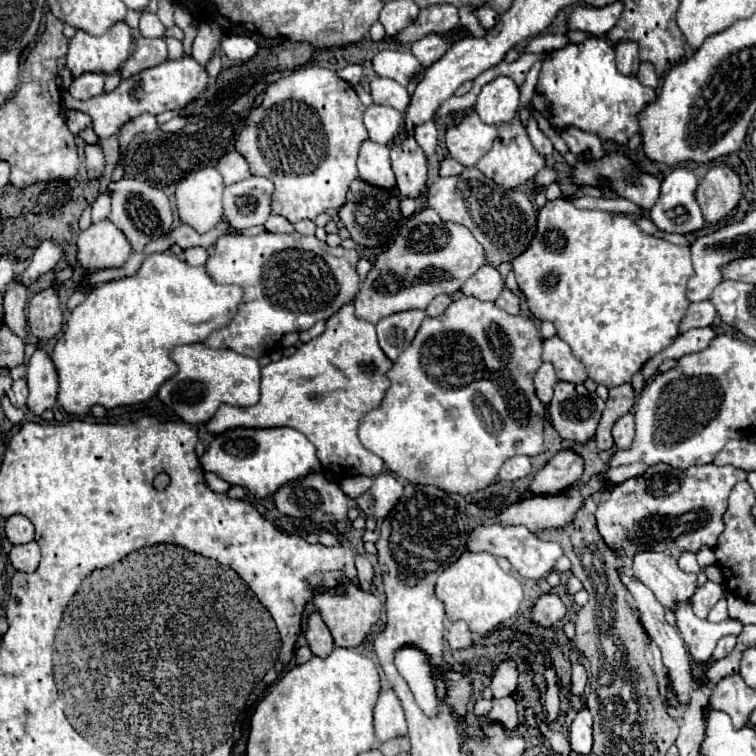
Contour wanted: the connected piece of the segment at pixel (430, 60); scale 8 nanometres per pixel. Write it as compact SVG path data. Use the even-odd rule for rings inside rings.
M431 33L431 35L425 35L423 39L415 41L411 45L411 53L417 57L417 61L423 65L423 67L429 67L433 65L445 51L447 51L447 41L437 35L437 33Z

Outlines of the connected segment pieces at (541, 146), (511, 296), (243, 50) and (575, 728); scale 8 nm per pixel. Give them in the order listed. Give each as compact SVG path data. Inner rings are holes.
M529 117L527 133L529 133L529 139L533 141L533 147L539 153L545 153L545 157L549 157L549 161L545 161L545 167L547 169L553 169L555 167L555 149L553 149L553 143L539 131L539 127L537 127L537 123L535 123L533 117Z
M503 289L501 295L495 301L495 305L499 309L503 309L503 311L507 311L511 315L517 315L519 313L519 303L521 303L521 299L513 291L509 291L509 289Z
M229 35L223 39L221 49L231 61L247 61L257 53L257 43L251 37L241 35Z
M583 709L577 713L575 721L569 729L569 743L571 749L579 755L587 755L593 749L593 719L589 709Z

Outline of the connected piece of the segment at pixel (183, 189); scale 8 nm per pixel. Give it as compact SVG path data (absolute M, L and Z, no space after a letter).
M213 167L199 169L187 175L175 191L175 203L181 223L197 229L197 233L207 233L221 221L223 207L223 181Z

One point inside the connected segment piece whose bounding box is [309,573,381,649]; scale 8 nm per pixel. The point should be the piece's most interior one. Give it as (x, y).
(350, 617)

